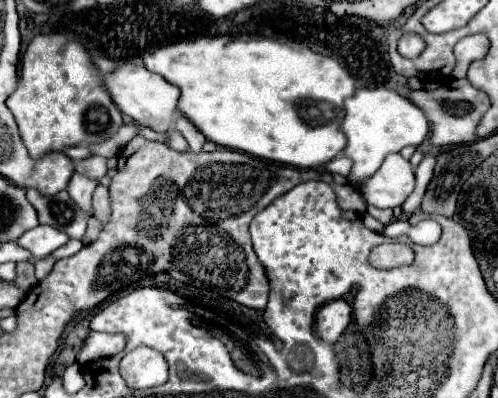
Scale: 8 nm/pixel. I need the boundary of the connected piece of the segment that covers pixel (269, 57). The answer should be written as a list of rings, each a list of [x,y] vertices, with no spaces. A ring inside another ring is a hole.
[[[273,36],[251,42],[233,42],[227,38],[201,38],[161,46],[143,56],[145,68],[161,74],[167,82],[181,88],[177,110],[187,116],[207,140],[217,146],[247,152],[257,158],[289,164],[295,168],[321,168],[345,148],[341,122],[345,118],[343,100],[353,96],[355,80],[333,58],[313,52],[309,46],[285,36]]]

